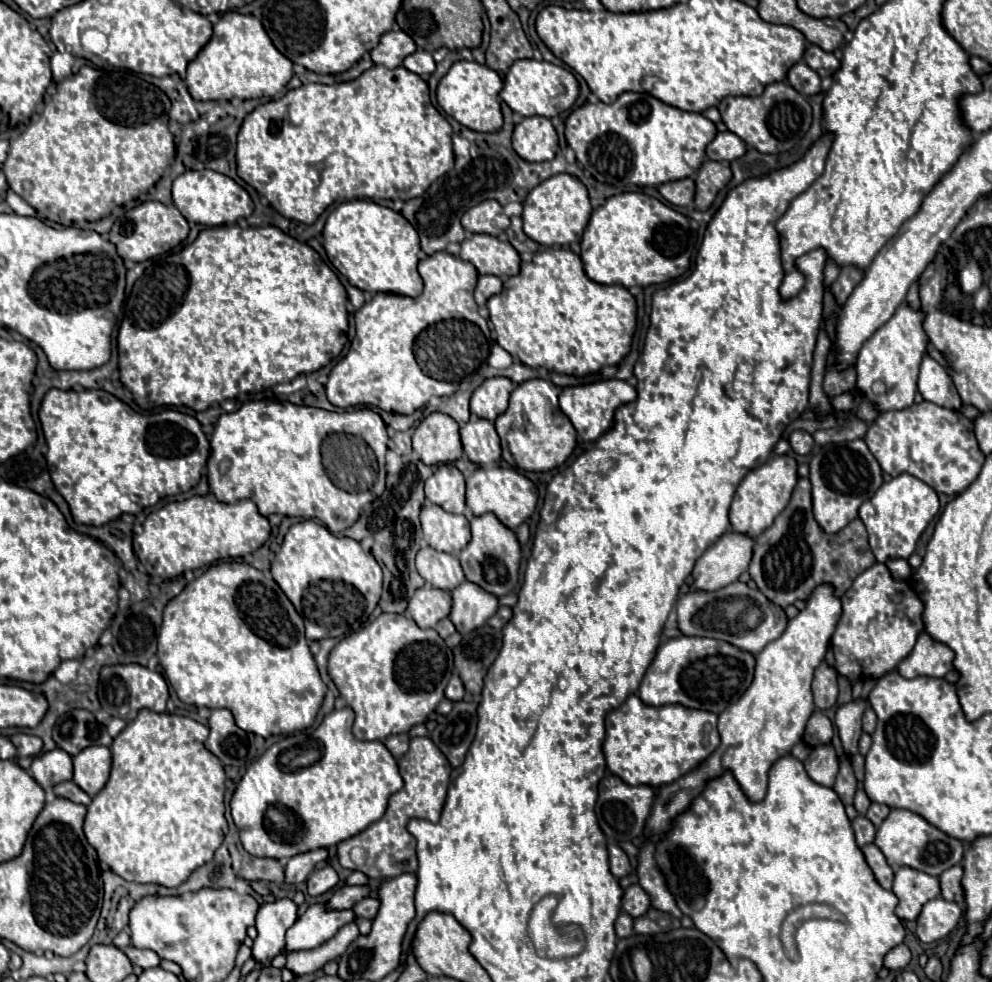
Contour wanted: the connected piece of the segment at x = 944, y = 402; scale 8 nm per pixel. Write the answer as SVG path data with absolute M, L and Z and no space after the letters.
M928 354L924 356L920 364L920 376L918 376L918 392L924 396L924 400L938 404L942 408L960 410L962 400L954 388L954 382L950 380L944 366L940 366L936 360L932 360Z

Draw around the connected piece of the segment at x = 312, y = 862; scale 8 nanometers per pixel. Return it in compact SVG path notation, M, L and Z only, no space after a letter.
M322 848L290 858L286 868L284 868L284 882L286 884L300 884L300 882L304 882L308 878L308 874L316 868L316 864L326 860L326 858L328 858L328 852L322 850Z

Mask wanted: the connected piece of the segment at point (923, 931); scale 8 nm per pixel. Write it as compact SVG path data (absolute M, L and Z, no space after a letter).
M938 896L924 904L918 916L916 934L922 942L944 940L956 928L960 916L962 916L962 908L958 904Z

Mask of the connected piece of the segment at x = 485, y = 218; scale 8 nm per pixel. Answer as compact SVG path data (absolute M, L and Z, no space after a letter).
M484 200L462 216L462 226L476 234L500 236L510 226L510 218L496 200Z

